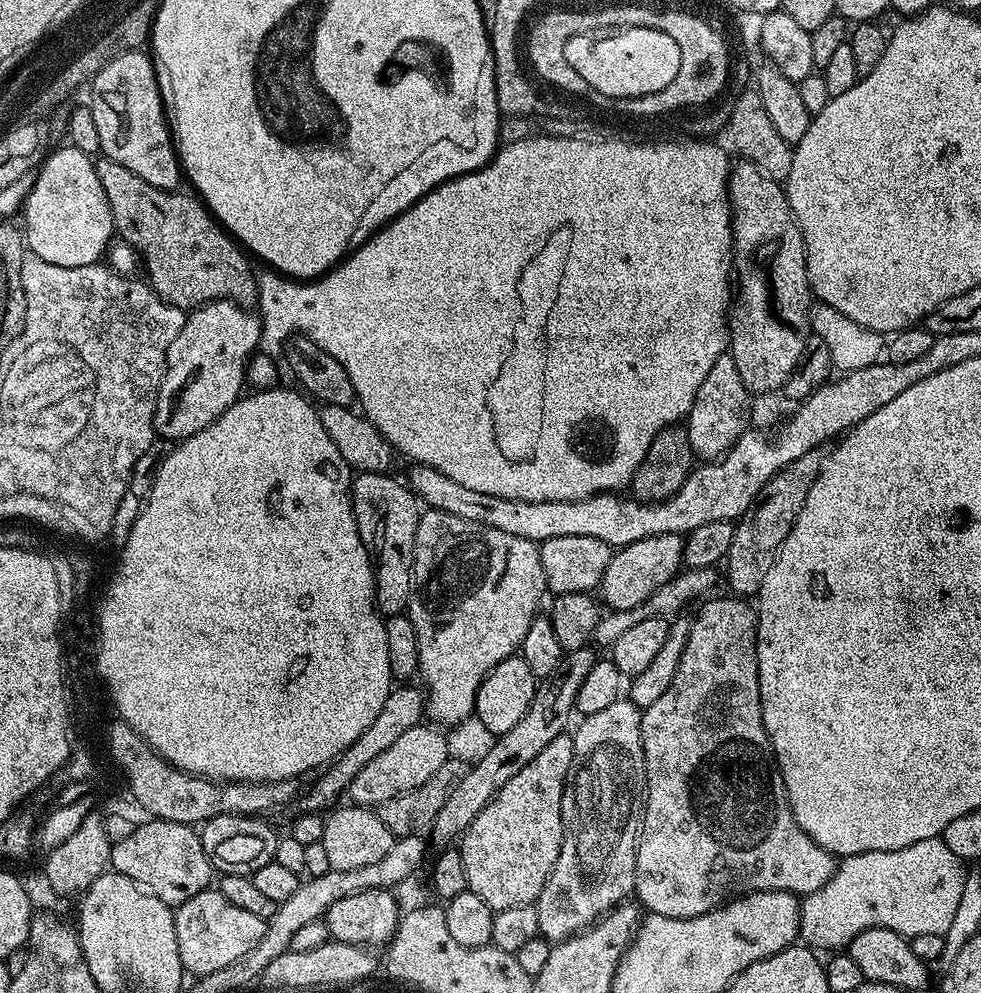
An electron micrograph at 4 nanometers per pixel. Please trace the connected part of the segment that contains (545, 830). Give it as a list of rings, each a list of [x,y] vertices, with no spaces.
[[[565,734],[554,738],[530,766],[522,766],[502,790],[484,807],[482,814],[470,822],[470,826],[459,837],[458,847],[462,854],[462,863],[466,865],[466,882],[468,891],[478,894],[486,906],[490,906],[493,913],[506,910],[510,906],[523,904],[535,905],[540,897],[542,886],[546,886],[546,878],[550,878],[550,870],[554,870],[554,862],[558,862],[560,847],[564,841],[564,827],[562,826],[562,794],[564,782],[568,779],[570,762],[574,754],[572,736]]]

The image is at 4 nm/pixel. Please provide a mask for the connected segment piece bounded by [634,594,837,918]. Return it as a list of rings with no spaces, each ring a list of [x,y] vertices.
[[[732,594],[727,595],[720,596],[717,600],[710,600],[711,598],[705,599],[699,605],[699,607],[701,606],[700,613],[696,617],[693,615],[690,620],[690,634],[688,635],[686,646],[682,650],[682,658],[678,662],[678,670],[674,670],[674,682],[670,682],[670,686],[666,689],[666,694],[662,694],[662,698],[658,698],[658,702],[654,702],[654,706],[643,709],[640,717],[640,741],[642,742],[642,750],[644,751],[644,766],[642,769],[642,823],[640,825],[640,838],[636,846],[636,887],[634,889],[634,896],[645,909],[648,907],[647,911],[654,916],[694,918],[695,916],[706,914],[711,908],[719,908],[721,904],[737,896],[746,896],[749,892],[794,892],[797,897],[803,898],[809,896],[814,890],[826,886],[826,882],[834,874],[837,865],[837,861],[834,859],[832,853],[824,848],[819,848],[800,829],[798,822],[794,818],[794,814],[790,810],[790,802],[784,789],[780,767],[776,765],[776,755],[772,753],[770,738],[766,734],[764,723],[762,722],[762,702],[760,701],[760,687],[758,686],[758,654],[756,653],[756,608],[753,605],[748,605],[751,603],[747,599],[737,598]]]

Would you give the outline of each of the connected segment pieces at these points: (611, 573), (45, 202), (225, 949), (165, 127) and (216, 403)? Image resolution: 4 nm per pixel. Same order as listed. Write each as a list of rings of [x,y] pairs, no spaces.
[[[658,534],[613,551],[598,587],[602,600],[604,595],[603,603],[608,603],[609,609],[622,611],[646,602],[659,587],[670,582],[672,576],[681,571],[684,563],[684,542],[683,535]]]
[[[63,146],[51,151],[35,175],[36,182],[22,209],[24,224],[22,232],[26,237],[26,248],[29,253],[42,262],[54,262],[54,266],[90,266],[97,263],[109,251],[114,240],[110,202],[106,202],[106,194],[102,190],[102,182],[98,182],[98,174],[93,157],[82,150],[71,146]]]
[[[205,890],[194,894],[185,904],[175,909],[176,937],[178,938],[178,954],[185,973],[195,974],[197,977],[210,974],[214,970],[222,970],[222,966],[230,966],[230,962],[241,960],[247,952],[262,938],[265,921],[246,910],[238,910],[238,906],[230,906],[219,890]]]
[[[147,51],[115,56],[111,68],[99,72],[92,83],[90,107],[98,125],[100,152],[107,159],[126,166],[126,170],[150,182],[150,186],[176,190],[181,187],[182,165],[166,115],[166,100],[160,97],[156,72],[158,76],[157,65]]]
[[[211,300],[208,304],[191,309],[184,317],[182,330],[178,330],[178,338],[174,338],[174,342],[170,342],[164,377],[156,392],[154,426],[157,437],[163,438],[165,441],[172,440],[171,442],[190,438],[194,434],[198,434],[198,430],[210,426],[210,422],[219,418],[235,400],[241,399],[240,387],[245,387],[246,384],[248,362],[259,349],[256,347],[261,347],[261,344],[259,315],[241,308],[239,304],[229,300]]]

